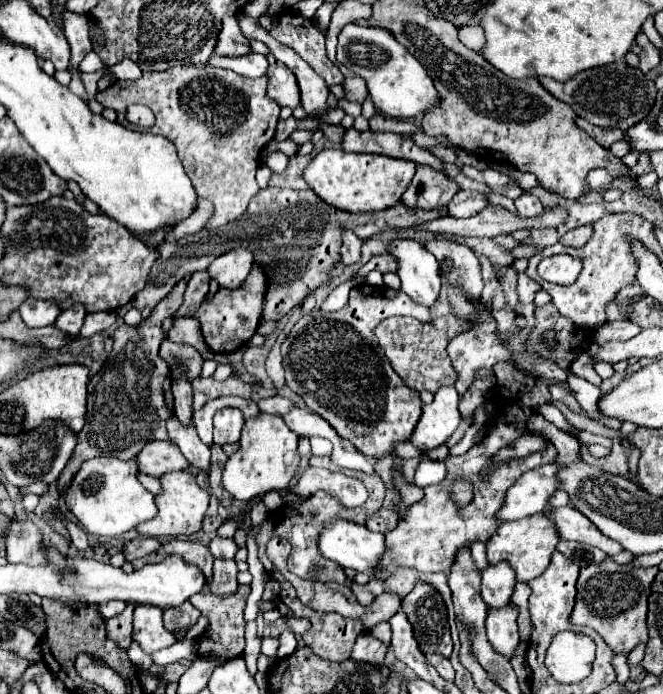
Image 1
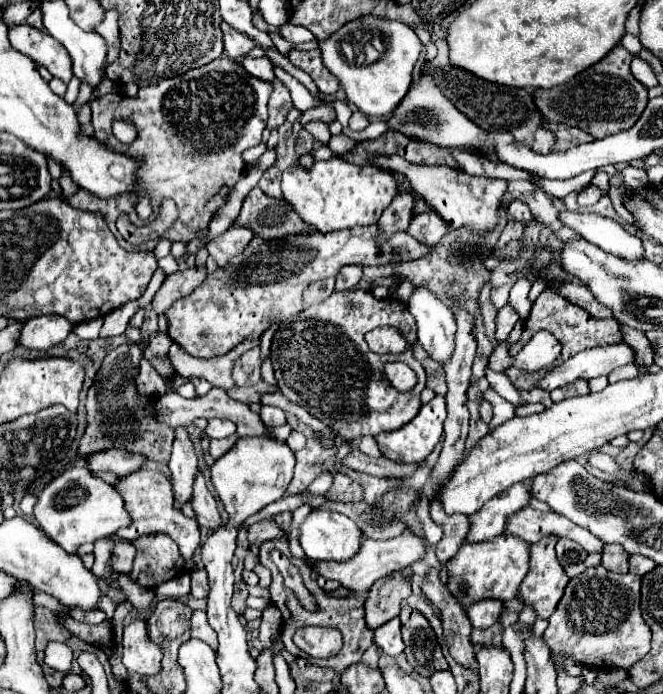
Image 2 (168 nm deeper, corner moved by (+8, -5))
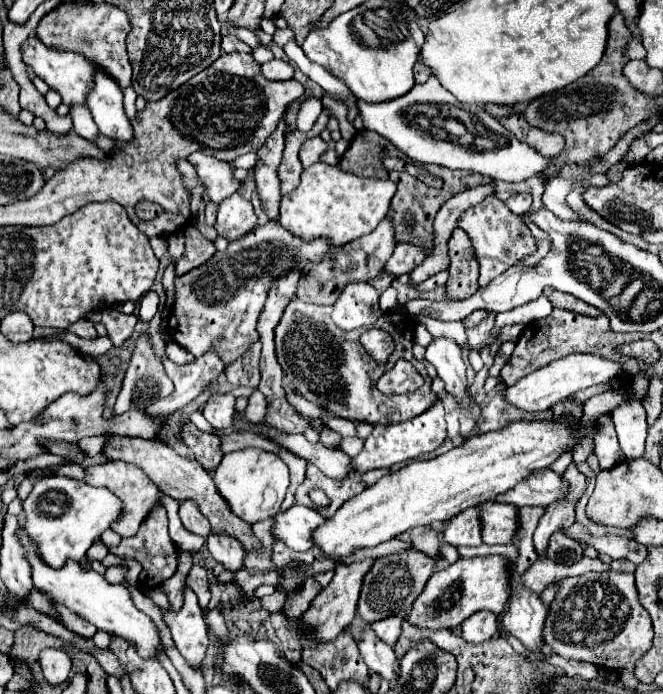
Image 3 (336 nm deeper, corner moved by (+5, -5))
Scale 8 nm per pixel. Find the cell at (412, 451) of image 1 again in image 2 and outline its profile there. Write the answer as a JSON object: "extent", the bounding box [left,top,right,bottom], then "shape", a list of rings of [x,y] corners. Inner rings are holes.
{"extent":[357,436,381,456],"shape":[[[373,436],[361,438],[361,440],[357,442],[357,448],[359,448],[363,454],[367,454],[367,456],[381,456],[381,452],[379,452],[377,442],[375,442],[375,438],[373,438]]]}

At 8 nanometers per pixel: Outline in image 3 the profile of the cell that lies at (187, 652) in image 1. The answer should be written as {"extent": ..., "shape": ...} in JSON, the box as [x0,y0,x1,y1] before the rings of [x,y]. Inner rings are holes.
{"extent":[164,586,208,668],"shape":[[[184,586],[184,606],[180,612],[164,612],[164,620],[172,632],[172,640],[184,660],[196,668],[208,650],[208,630],[196,594]]]}

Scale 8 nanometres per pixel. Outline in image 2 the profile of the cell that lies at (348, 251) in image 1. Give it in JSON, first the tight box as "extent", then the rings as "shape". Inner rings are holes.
{"extent":[335,266,363,292],"shape":[[[345,266],[337,274],[335,290],[337,292],[351,292],[351,290],[355,290],[355,286],[361,278],[363,278],[363,268],[361,266]]]}

